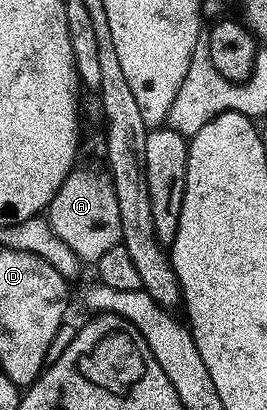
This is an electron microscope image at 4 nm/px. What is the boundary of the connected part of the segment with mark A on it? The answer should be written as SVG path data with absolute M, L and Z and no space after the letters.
M79 171L69 173L68 178L64 180L63 185L60 186L56 196L52 198L52 202L47 207L46 222L56 233L58 239L70 251L76 253L84 263L88 261L96 263L100 256L117 248L122 241L122 219L118 215L118 199L111 180L107 176L95 177L92 173L79 173Z

